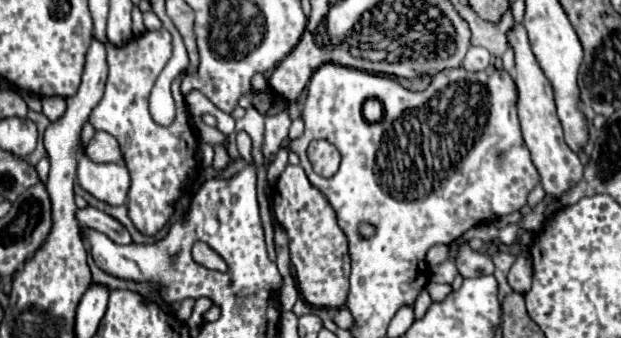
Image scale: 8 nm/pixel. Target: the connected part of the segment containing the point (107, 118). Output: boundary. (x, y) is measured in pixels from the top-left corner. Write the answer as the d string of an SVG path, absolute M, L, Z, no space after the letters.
M146 30L142 36L130 40L124 46L114 46L106 42L108 54L108 80L106 90L98 106L90 114L90 124L94 130L104 130L112 134L124 154L124 162L130 170L130 190L128 190L128 214L136 228L144 234L156 234L172 216L172 202L180 198L184 184L194 176L196 156L194 156L194 132L188 122L188 110L184 96L174 92L176 120L170 126L158 126L148 112L148 96L154 80L166 66L172 54L172 40L168 30Z

